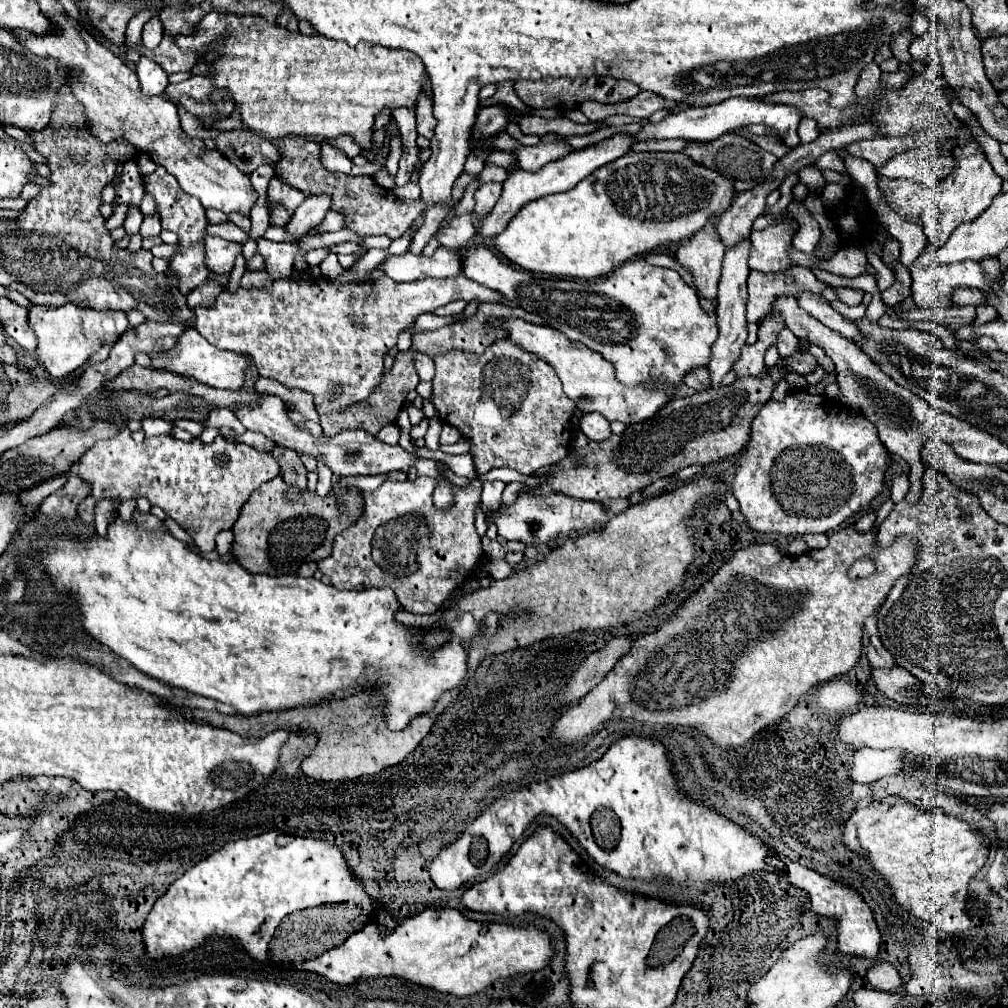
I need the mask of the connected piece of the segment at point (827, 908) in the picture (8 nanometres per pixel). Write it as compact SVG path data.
M784 857L782 861L786 865L786 875L788 875L790 883L794 883L796 887L804 889L810 895L812 911L818 913L818 915L836 917L840 921L840 927L838 927L838 949L842 953L846 953L846 955L874 959L876 953L878 953L878 945L880 945L880 933L878 933L874 915L872 915L870 907L864 903L862 895L856 889L848 887L848 885L836 883L830 877L822 877L820 873L816 873L816 871L812 871L812 869L800 865L800 863L790 861L788 857Z

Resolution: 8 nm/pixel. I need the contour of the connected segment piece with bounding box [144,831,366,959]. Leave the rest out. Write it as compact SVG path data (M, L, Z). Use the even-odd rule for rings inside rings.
M268 831L258 837L226 843L222 849L214 851L210 857L196 863L192 869L188 869L188 873L176 879L154 903L144 923L144 945L148 957L160 959L164 955L180 955L204 945L206 937L232 937L240 945L240 929L244 929L244 941L248 941L248 945L256 945L256 941L264 945L264 937L272 937L272 929L276 929L276 925L280 925L288 913L296 913L296 909L310 909L312 905L326 903L356 905L356 893L366 887L364 881L360 881L348 867L342 851L336 845L312 837L286 837L284 845L282 841L282 831Z

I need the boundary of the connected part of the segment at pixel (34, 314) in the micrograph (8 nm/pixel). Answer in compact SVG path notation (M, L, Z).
M72 303L62 307L32 307L28 311L28 325L36 335L36 359L44 367L50 379L64 379L78 367L82 367L102 343L114 345L116 339L128 329L124 311L94 311L82 309Z

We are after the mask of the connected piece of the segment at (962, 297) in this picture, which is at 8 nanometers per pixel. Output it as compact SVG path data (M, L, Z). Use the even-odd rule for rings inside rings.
M956 289L956 293L954 293L954 303L956 305L974 305L974 307L978 307L978 305L984 305L984 297L982 297L982 293L980 291L974 291L974 289Z

